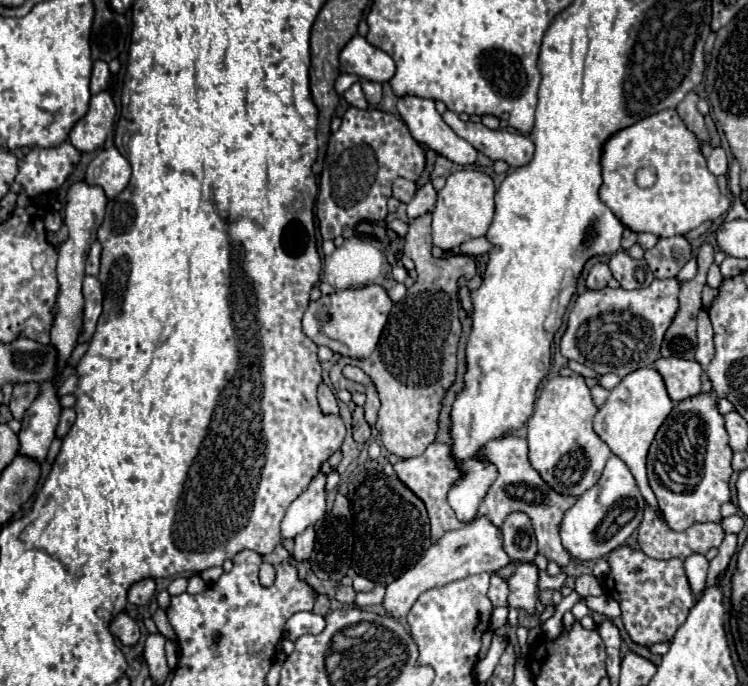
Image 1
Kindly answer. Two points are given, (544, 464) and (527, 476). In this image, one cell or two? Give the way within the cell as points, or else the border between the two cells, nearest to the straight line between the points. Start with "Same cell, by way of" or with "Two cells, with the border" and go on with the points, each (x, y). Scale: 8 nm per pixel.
Two cells, with the border (527, 439), (532, 467), (538, 471), (544, 478), (544, 481), (547, 481), (548, 485), (551, 485), (552, 489), (555, 489), (558, 493), (579, 497)

